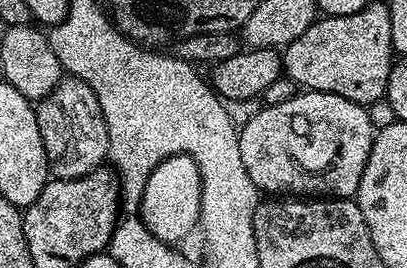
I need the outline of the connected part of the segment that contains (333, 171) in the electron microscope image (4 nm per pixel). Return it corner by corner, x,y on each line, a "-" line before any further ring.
320,90
296,92
285,104
264,105
239,130
239,147
249,180
267,196
326,196
354,199
359,193
361,176
373,148
377,131
370,120
368,107
345,100
345,96

